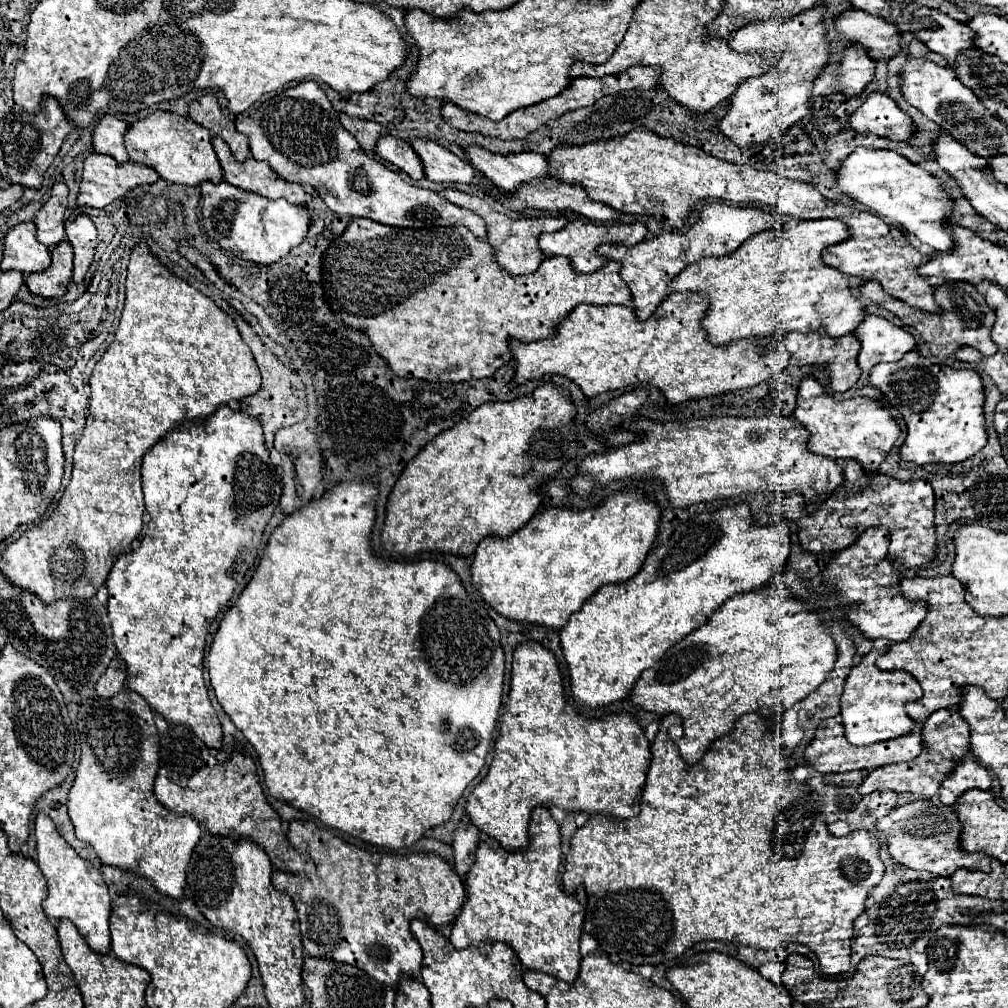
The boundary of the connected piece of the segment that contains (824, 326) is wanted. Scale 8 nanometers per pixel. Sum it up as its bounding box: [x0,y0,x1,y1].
[668,220,866,346]

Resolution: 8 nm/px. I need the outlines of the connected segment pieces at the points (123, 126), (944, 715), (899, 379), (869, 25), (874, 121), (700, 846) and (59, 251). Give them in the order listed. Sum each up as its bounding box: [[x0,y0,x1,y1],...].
[[94,116,130,164],[858,708,968,798],[868,350,986,464],[834,10,900,60],[848,92,914,142],[562,708,884,976],[26,242,72,298]]

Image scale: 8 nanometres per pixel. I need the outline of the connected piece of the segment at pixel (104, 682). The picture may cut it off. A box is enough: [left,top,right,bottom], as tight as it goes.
[96,656,126,700]

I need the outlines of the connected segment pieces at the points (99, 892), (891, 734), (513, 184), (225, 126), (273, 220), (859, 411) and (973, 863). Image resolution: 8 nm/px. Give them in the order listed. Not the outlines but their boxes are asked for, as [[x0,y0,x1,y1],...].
[[34,814,112,954],[840,648,922,746],[466,146,550,192],[190,94,250,162],[202,182,308,264],[794,376,900,472],[876,800,992,876]]

